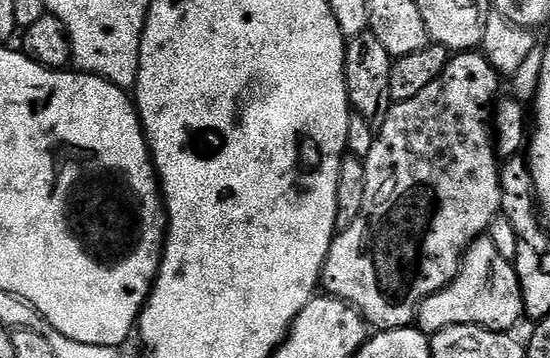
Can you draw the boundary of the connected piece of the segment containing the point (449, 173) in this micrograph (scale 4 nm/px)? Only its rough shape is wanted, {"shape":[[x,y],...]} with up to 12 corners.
{"shape":[[503,80],[391,106],[320,287],[409,327],[502,210]]}

